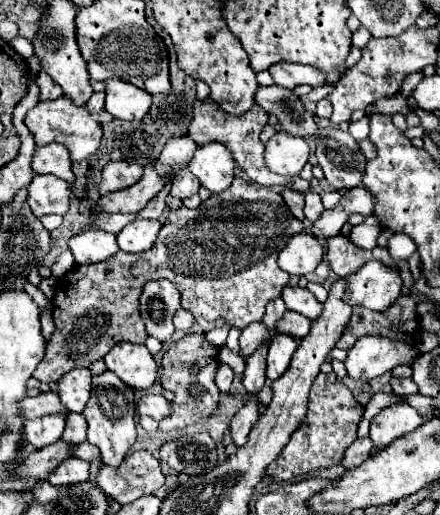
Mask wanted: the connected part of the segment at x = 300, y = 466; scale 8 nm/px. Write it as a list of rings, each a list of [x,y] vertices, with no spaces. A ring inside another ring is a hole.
[[[318,374],[310,390],[308,414],[304,422],[290,436],[290,442],[284,446],[280,456],[268,466],[266,474],[272,476],[274,482],[286,482],[286,480],[296,480],[302,474],[338,464],[344,458],[346,448],[356,440],[356,428],[362,414],[364,408],[354,400],[352,392],[342,382],[328,384],[326,374]]]

